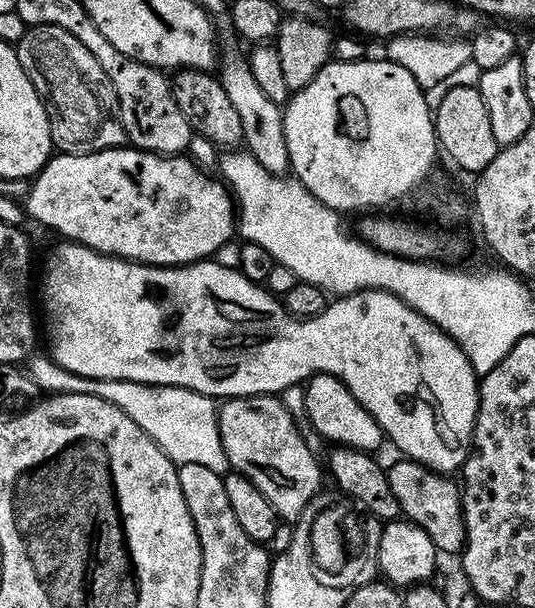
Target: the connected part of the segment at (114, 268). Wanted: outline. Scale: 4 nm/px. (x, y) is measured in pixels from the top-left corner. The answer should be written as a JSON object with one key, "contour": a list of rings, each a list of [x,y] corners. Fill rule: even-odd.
{"contour":[[[65,240],[57,243],[59,246],[54,246],[50,250],[50,255],[46,258],[46,271],[42,274],[42,306],[46,309],[46,338],[50,341],[50,350],[48,356],[56,364],[63,366],[68,372],[76,372],[85,378],[111,378],[112,380],[128,380],[129,382],[146,382],[150,386],[179,386],[180,388],[188,388],[192,392],[200,392],[206,398],[213,398],[215,400],[225,400],[227,398],[251,398],[257,394],[272,394],[275,396],[281,395],[282,390],[288,388],[290,385],[302,384],[310,379],[313,374],[331,374],[337,378],[342,379],[342,383],[348,388],[348,392],[352,392],[352,396],[356,396],[356,400],[370,415],[376,420],[376,424],[380,424],[383,435],[395,446],[399,451],[399,455],[405,456],[411,462],[419,462],[422,466],[426,466],[429,470],[435,470],[437,474],[445,474],[447,476],[453,475],[455,472],[461,471],[466,464],[466,457],[470,455],[470,448],[472,439],[474,437],[474,421],[478,415],[478,384],[480,381],[479,375],[474,373],[472,364],[468,360],[468,356],[464,356],[464,352],[452,339],[450,339],[443,330],[436,328],[424,316],[420,316],[418,312],[413,310],[408,304],[404,304],[402,300],[396,296],[392,296],[383,290],[361,290],[359,294],[348,294],[345,296],[338,296],[333,299],[324,308],[324,312],[320,312],[311,318],[294,318],[286,313],[286,307],[282,305],[281,301],[275,295],[271,294],[265,285],[248,280],[240,271],[233,265],[221,266],[220,263],[214,262],[218,260],[203,260],[201,262],[192,262],[185,266],[149,266],[143,262],[130,262],[127,258],[114,258],[110,254],[97,254],[92,248],[81,246],[79,242],[67,242]]]}

